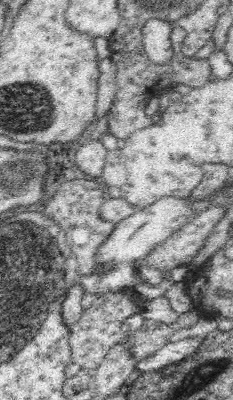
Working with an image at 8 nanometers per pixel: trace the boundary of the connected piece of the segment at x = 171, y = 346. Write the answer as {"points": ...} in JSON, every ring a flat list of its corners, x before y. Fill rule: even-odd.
{"points":[[201,336,189,337,176,342,169,342,161,349,153,352,148,358,140,359,136,362,136,368,141,374,146,372,161,371,162,367,185,359,188,355,193,355,198,350,203,341]]}

